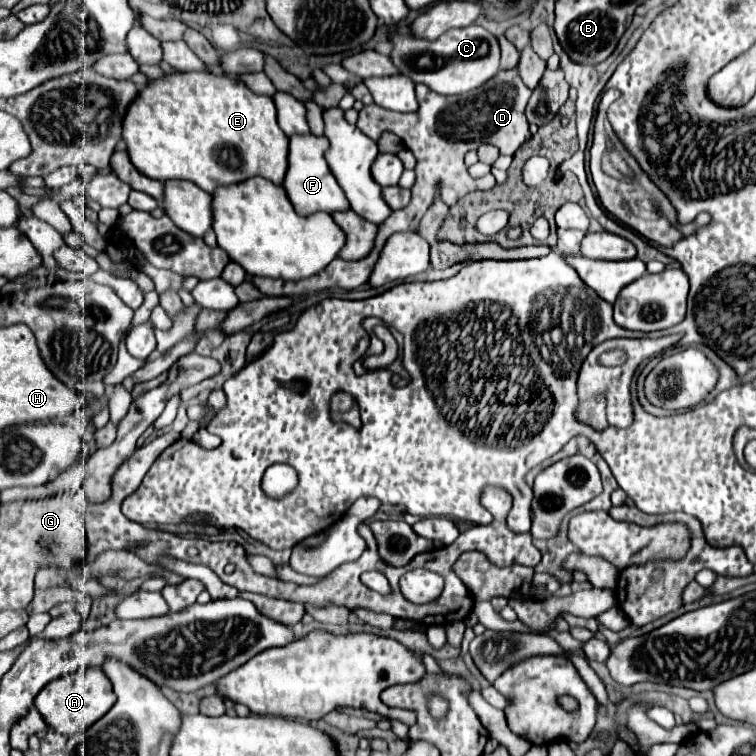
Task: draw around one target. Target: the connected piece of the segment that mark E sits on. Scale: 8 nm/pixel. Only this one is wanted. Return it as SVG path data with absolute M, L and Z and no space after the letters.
M175 72L165 74L139 92L139 98L127 108L123 122L123 140L133 166L155 180L191 180L205 192L213 194L221 184L235 184L251 176L263 176L277 186L287 172L289 138L277 124L275 104L269 96L251 92L241 80L217 76L213 72Z

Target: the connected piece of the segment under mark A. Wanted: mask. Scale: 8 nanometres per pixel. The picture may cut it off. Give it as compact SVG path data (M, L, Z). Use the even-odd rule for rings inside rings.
M87 668L85 672L73 672L63 678L57 678L55 682L47 684L39 696L35 698L35 708L43 716L49 728L53 728L57 734L73 736L77 732L87 730L91 724L95 724L101 716L105 716L111 706L115 704L115 694L111 688L109 678L103 674L101 668Z

